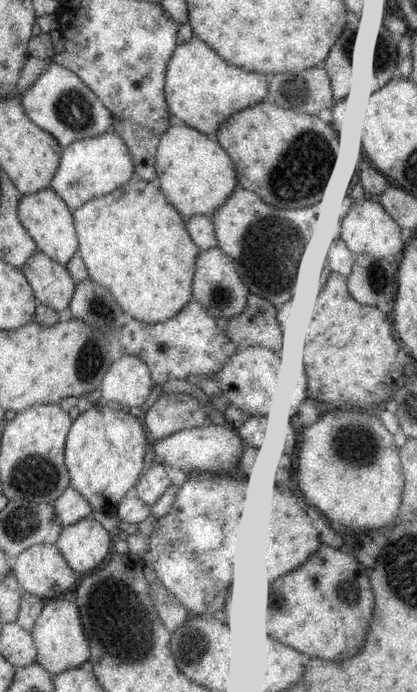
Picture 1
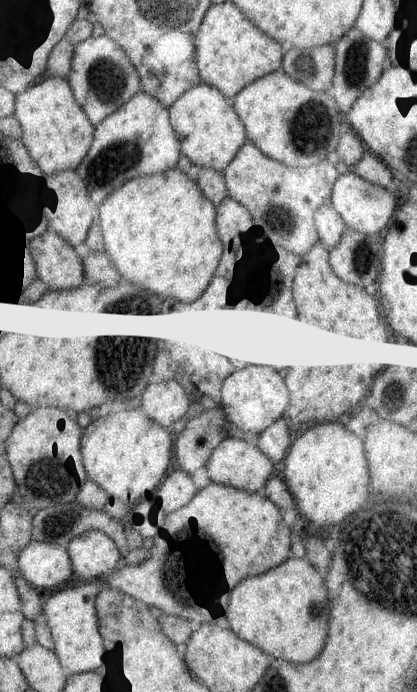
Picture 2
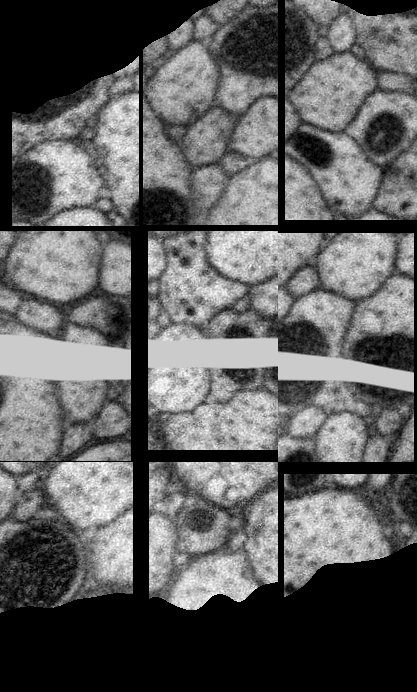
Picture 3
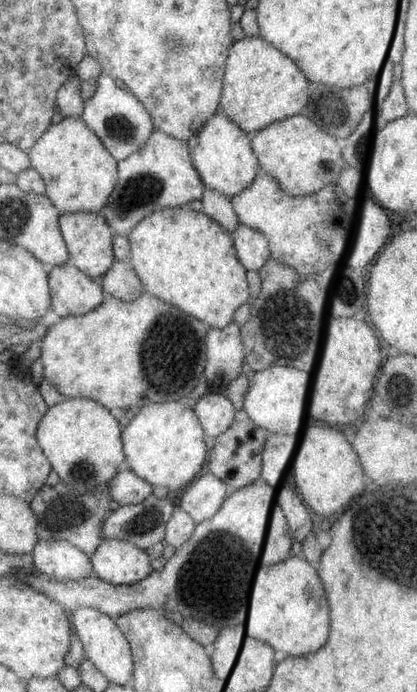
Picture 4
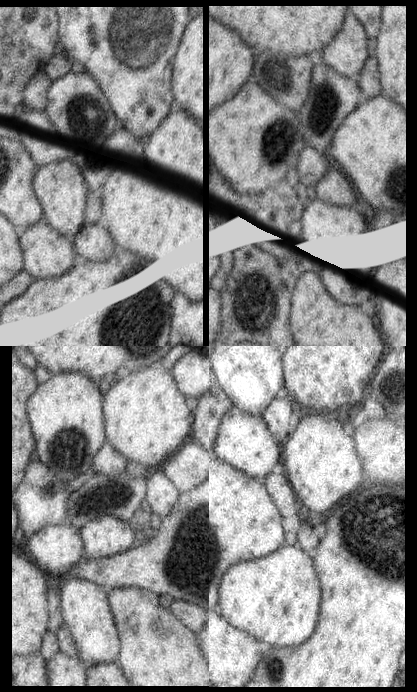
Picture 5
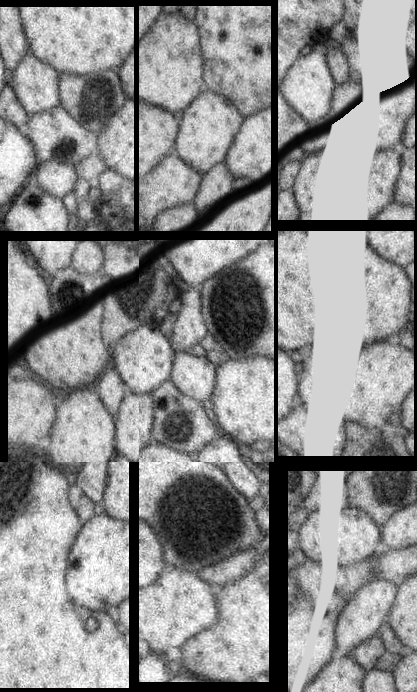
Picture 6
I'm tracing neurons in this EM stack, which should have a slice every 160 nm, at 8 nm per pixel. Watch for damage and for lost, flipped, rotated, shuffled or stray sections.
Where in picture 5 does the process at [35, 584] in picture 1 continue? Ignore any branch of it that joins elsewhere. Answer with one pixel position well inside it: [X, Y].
[59, 549]

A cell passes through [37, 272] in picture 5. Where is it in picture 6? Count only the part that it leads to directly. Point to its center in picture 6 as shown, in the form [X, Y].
[391, 238]

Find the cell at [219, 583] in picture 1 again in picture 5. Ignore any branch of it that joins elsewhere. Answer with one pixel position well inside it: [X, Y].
[221, 515]

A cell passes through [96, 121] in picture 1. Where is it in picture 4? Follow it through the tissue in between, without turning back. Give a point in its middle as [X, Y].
[117, 115]

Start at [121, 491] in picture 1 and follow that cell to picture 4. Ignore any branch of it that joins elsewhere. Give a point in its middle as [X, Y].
[166, 445]

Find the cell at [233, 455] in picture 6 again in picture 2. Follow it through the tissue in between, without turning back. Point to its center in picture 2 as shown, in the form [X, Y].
[177, 491]

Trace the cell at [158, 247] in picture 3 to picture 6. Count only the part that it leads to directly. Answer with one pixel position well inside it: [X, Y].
[192, 377]

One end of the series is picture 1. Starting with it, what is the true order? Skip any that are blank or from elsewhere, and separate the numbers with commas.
1, 3, 2, 5, 4, 6

